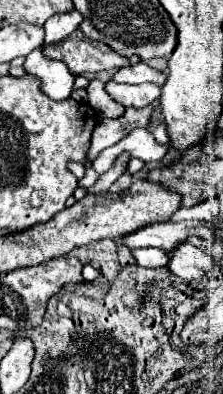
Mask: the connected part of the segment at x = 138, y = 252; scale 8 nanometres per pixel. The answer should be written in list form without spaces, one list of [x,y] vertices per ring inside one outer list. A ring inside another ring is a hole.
[[[134,249],[134,259],[142,267],[168,267],[168,251],[160,249]]]

